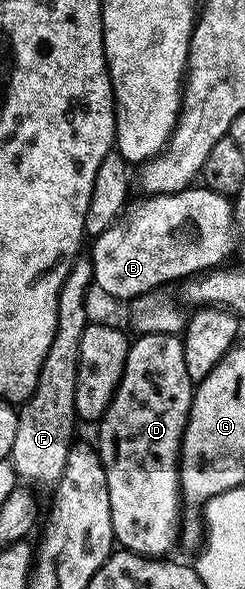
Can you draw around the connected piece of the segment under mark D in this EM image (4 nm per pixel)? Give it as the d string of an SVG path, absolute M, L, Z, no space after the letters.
M141 333L129 344L126 367L112 401L98 422L98 448L110 491L110 523L115 544L143 557L167 558L180 539L180 444L192 410L194 382L186 372L184 342L175 333Z

